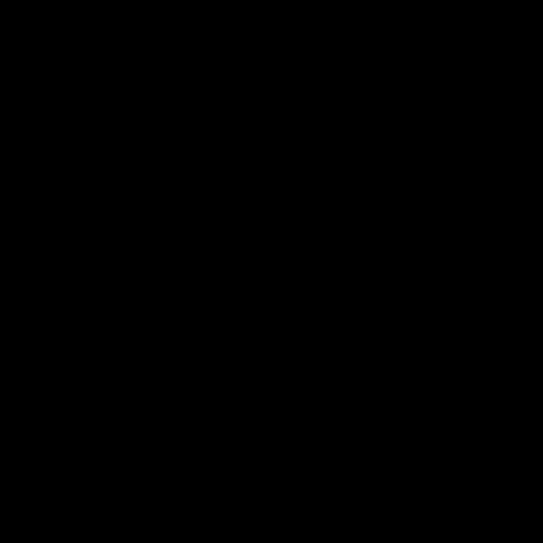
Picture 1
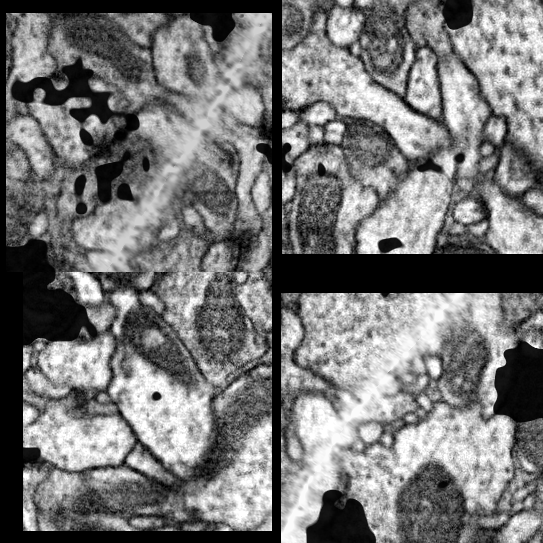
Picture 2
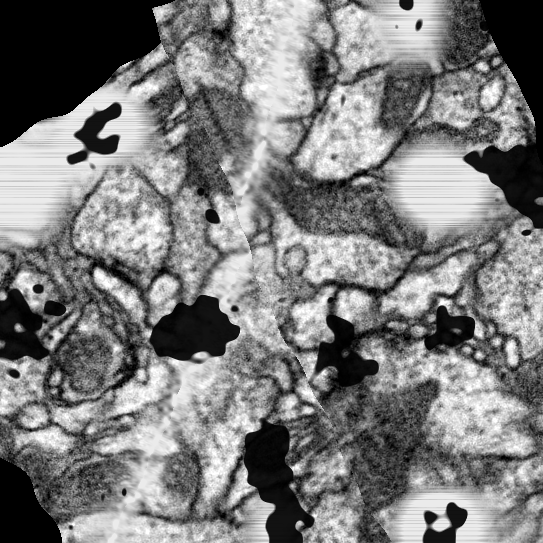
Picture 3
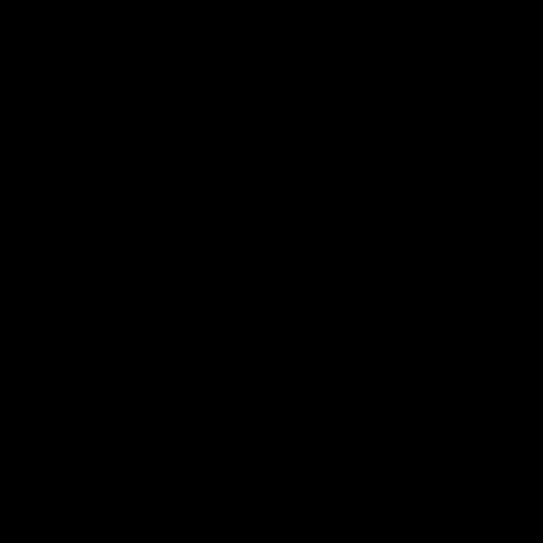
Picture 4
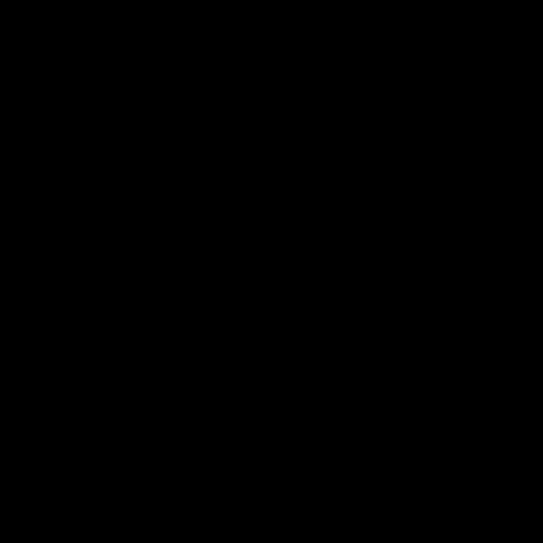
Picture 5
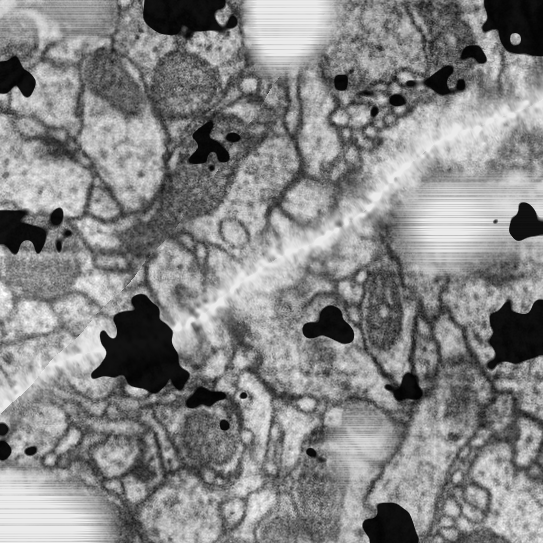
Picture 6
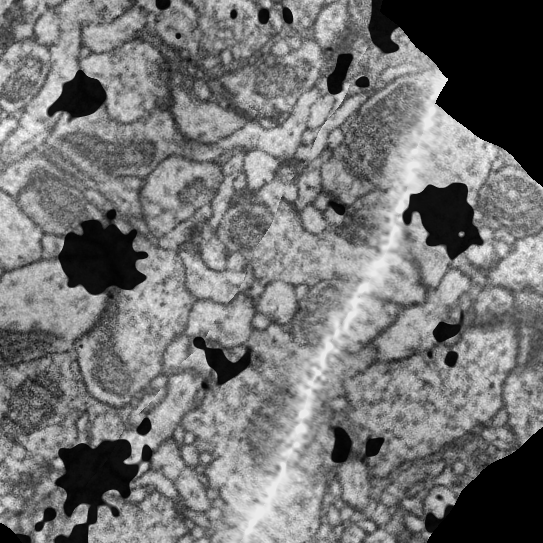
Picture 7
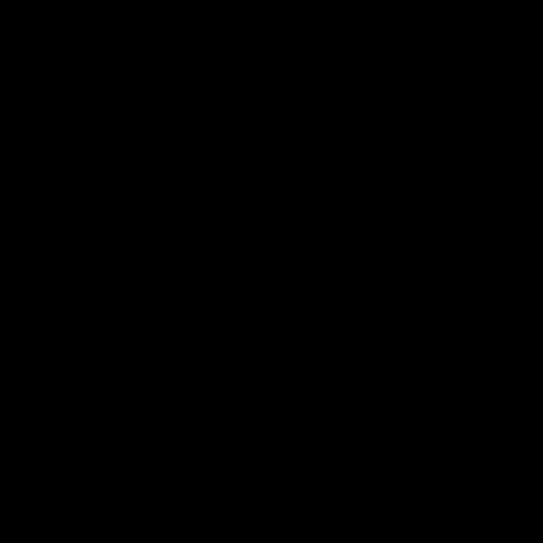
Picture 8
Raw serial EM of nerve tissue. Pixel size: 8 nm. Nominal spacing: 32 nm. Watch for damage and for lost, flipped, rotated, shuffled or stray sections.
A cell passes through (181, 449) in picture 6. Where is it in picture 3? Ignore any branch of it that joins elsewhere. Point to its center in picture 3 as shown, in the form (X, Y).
(93, 360)

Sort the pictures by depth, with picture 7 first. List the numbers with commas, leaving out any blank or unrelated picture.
7, 2, 3, 6

